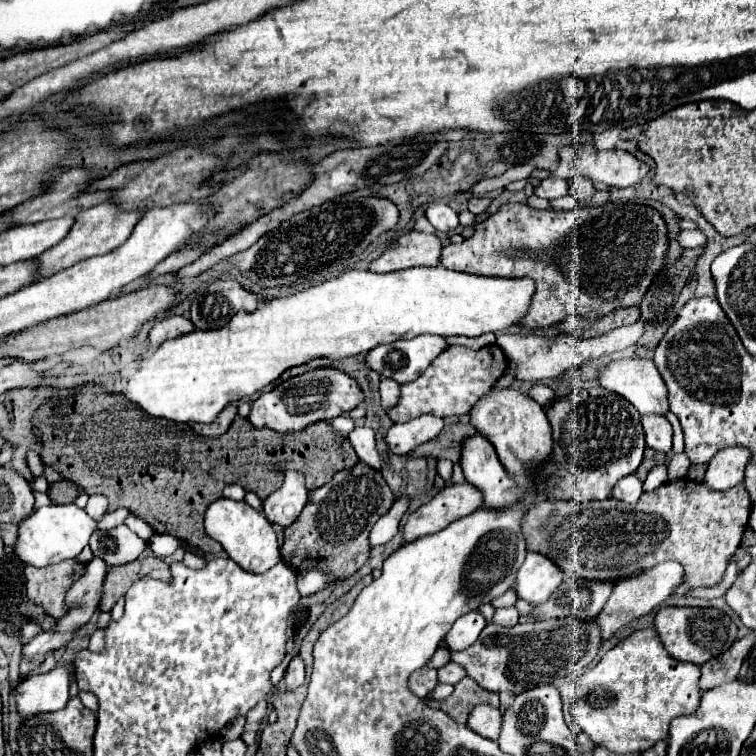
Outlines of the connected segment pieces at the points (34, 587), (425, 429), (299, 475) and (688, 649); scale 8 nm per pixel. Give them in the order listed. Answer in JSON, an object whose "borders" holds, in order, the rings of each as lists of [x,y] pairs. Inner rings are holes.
{"borders":[[[[63,560],[51,566],[27,566],[27,598],[41,606],[49,616],[61,618],[67,614],[65,596],[69,588],[79,580],[85,572],[85,564],[77,560]]],[[[421,414],[409,422],[393,424],[387,432],[387,446],[393,452],[409,454],[419,444],[433,440],[443,430],[443,418],[433,414]]],[[[287,472],[283,486],[273,492],[263,502],[263,512],[269,522],[279,526],[289,526],[301,514],[309,500],[309,490],[305,488],[305,474],[303,472]]],[[[675,606],[661,608],[655,616],[655,630],[661,636],[665,650],[675,660],[691,662],[697,666],[703,666],[713,656],[725,652],[737,638],[735,622],[725,612],[715,610],[715,608],[675,608]],[[717,640],[721,640],[721,650],[717,648],[719,646]]]]}

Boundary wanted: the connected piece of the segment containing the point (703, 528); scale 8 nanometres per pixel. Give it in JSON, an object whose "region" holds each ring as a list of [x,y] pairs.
{"region":[[[687,478],[669,480],[653,492],[643,492],[635,504],[623,504],[615,498],[603,502],[589,502],[585,506],[575,502],[539,502],[529,508],[521,520],[521,530],[527,542],[527,550],[547,556],[567,578],[585,580],[621,580],[635,576],[661,564],[675,560],[685,568],[685,584],[689,586],[717,586],[723,578],[727,558],[735,554],[741,544],[743,530],[749,520],[751,496],[745,488],[745,480],[729,490],[713,490],[705,482]]]}

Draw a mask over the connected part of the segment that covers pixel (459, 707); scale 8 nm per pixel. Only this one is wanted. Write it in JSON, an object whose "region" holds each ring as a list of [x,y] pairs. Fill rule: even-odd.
{"region":[[[463,678],[461,682],[455,684],[455,690],[453,690],[453,694],[447,700],[437,702],[433,698],[427,698],[425,702],[429,706],[433,706],[433,708],[439,708],[439,710],[447,712],[453,720],[465,722],[467,716],[469,716],[469,712],[471,712],[471,708],[477,706],[477,688],[479,686],[475,684],[475,680]]]}

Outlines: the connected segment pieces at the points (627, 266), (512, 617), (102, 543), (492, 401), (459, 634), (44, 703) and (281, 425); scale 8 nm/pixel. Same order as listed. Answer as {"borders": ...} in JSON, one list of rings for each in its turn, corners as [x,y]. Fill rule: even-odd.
{"borders":[[[[605,202],[595,208],[565,210],[535,210],[527,204],[505,204],[487,220],[475,224],[475,234],[461,244],[447,244],[441,252],[441,264],[449,270],[501,276],[501,278],[531,278],[535,280],[535,294],[521,326],[527,330],[545,328],[567,320],[571,314],[599,320],[617,308],[631,308],[641,304],[643,296],[665,268],[669,250],[667,224],[661,212],[643,204]]],[[[513,606],[511,608],[499,608],[499,610],[495,610],[495,616],[493,616],[493,622],[499,626],[515,626],[517,620],[519,620],[519,614]]],[[[125,524],[113,530],[97,530],[91,536],[89,546],[95,556],[101,556],[109,566],[111,564],[127,564],[145,550],[147,542],[143,542],[135,532],[131,532]]],[[[495,386],[471,408],[469,422],[495,446],[501,464],[507,466],[507,472],[511,472],[511,476],[515,476],[515,482],[523,486],[525,494],[533,496],[535,492],[531,492],[531,484],[523,480],[523,472],[527,472],[527,468],[535,468],[539,460],[545,460],[551,454],[551,424],[545,416],[545,410],[531,396],[515,388]]],[[[469,612],[455,620],[453,628],[445,636],[445,644],[451,652],[459,652],[469,648],[485,628],[485,618],[479,612]]],[[[55,666],[47,674],[27,678],[17,686],[17,710],[19,716],[31,716],[35,712],[55,712],[69,702],[69,672],[63,666]]],[[[315,368],[281,382],[271,392],[261,394],[251,404],[249,422],[255,428],[271,428],[277,432],[289,432],[289,430],[297,432],[313,422],[331,420],[335,416],[351,412],[361,400],[363,400],[363,390],[357,384],[357,380],[351,378],[347,372],[335,370],[335,368]]]]}

